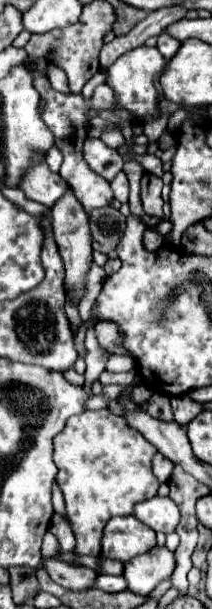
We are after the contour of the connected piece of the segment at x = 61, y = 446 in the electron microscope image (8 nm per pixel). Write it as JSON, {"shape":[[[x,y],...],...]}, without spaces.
{"shape":[[[85,411],[81,415],[75,415],[67,421],[65,429],[53,439],[55,443],[53,459],[59,469],[57,485],[63,491],[63,499],[67,505],[67,519],[77,539],[75,553],[91,555],[91,557],[101,555],[101,535],[103,535],[105,523],[111,517],[133,513],[133,507],[139,501],[155,497],[159,489],[159,479],[151,471],[151,459],[157,453],[157,449],[147,439],[143,439],[139,431],[131,429],[125,417],[117,417],[113,413],[103,413],[99,419],[97,417],[99,417],[99,411]]]}

